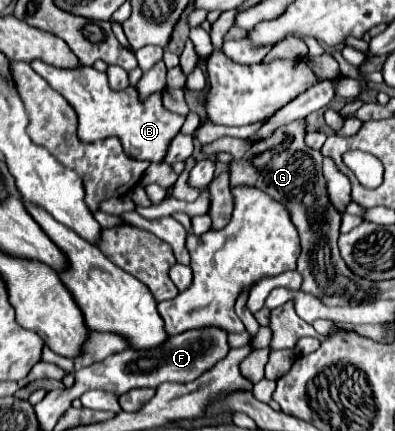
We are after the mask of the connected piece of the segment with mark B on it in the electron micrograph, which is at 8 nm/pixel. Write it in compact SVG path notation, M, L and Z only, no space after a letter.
M32 61L32 69L44 77L52 89L56 89L76 111L78 115L78 135L82 141L100 141L108 135L116 135L122 141L124 151L134 159L160 163L168 143L184 125L184 117L170 113L162 107L160 93L148 97L146 101L138 99L134 87L124 91L112 91L108 87L106 73L96 71L94 67L74 67L74 69L58 69L44 61Z

